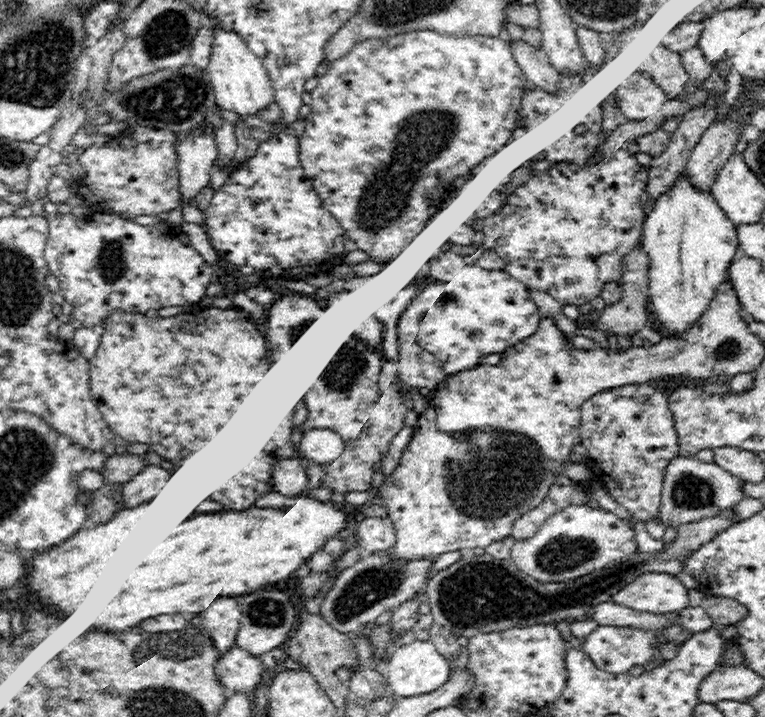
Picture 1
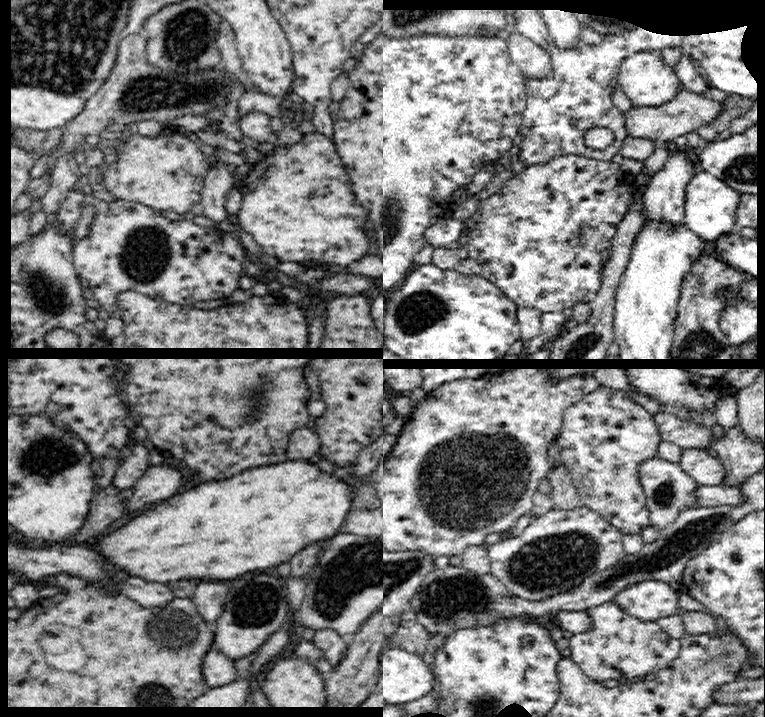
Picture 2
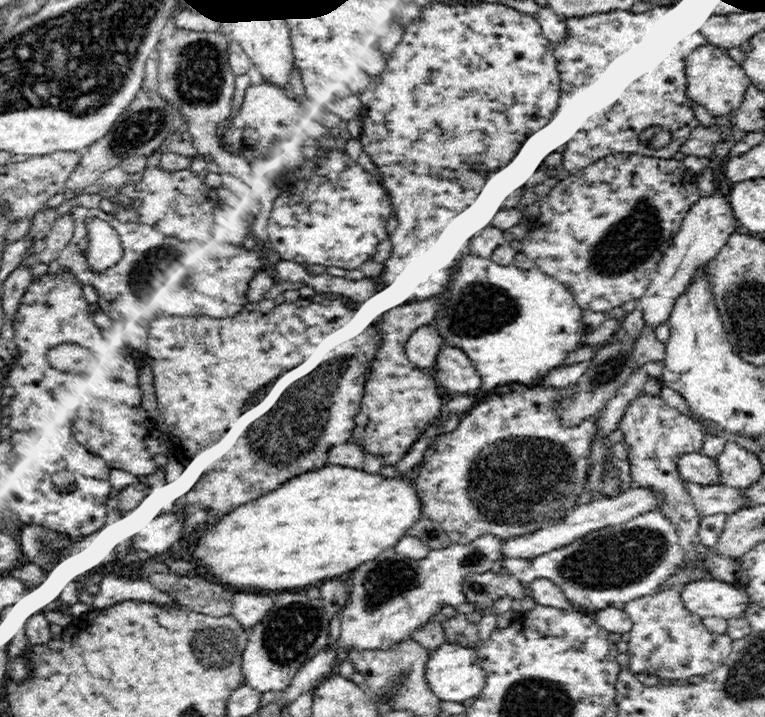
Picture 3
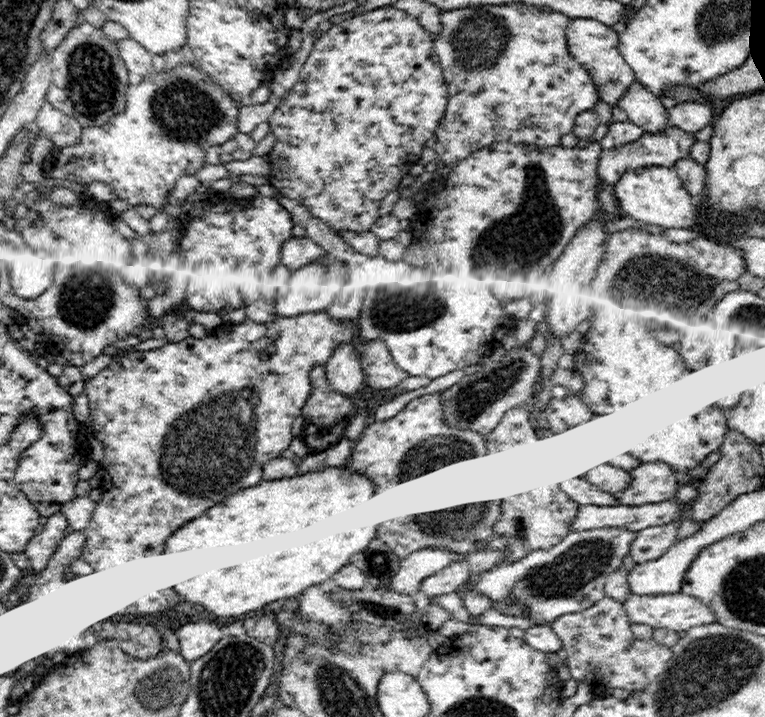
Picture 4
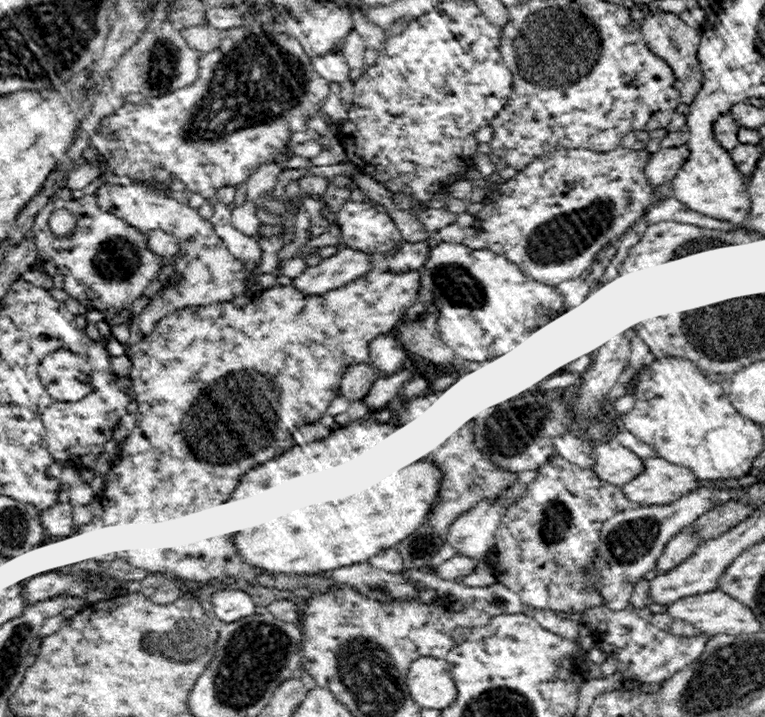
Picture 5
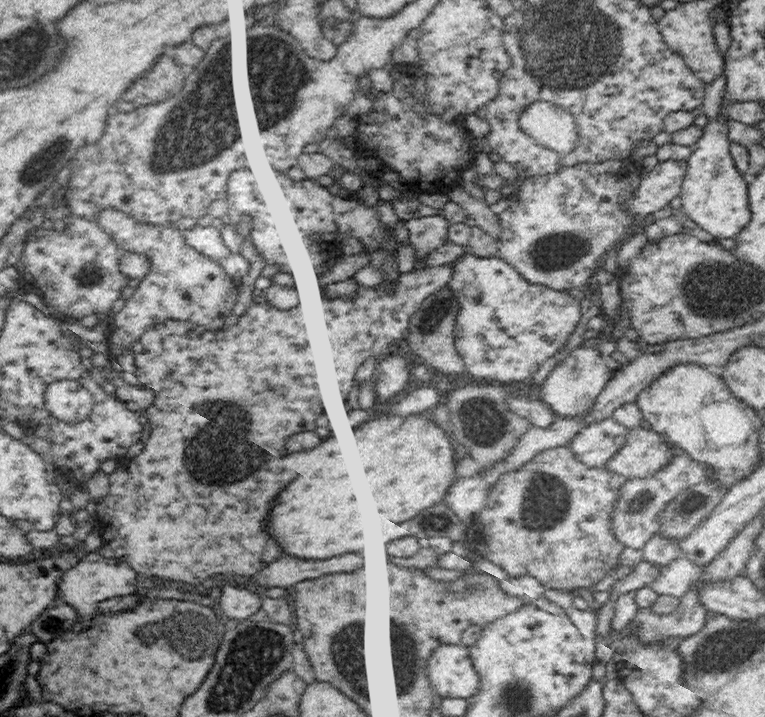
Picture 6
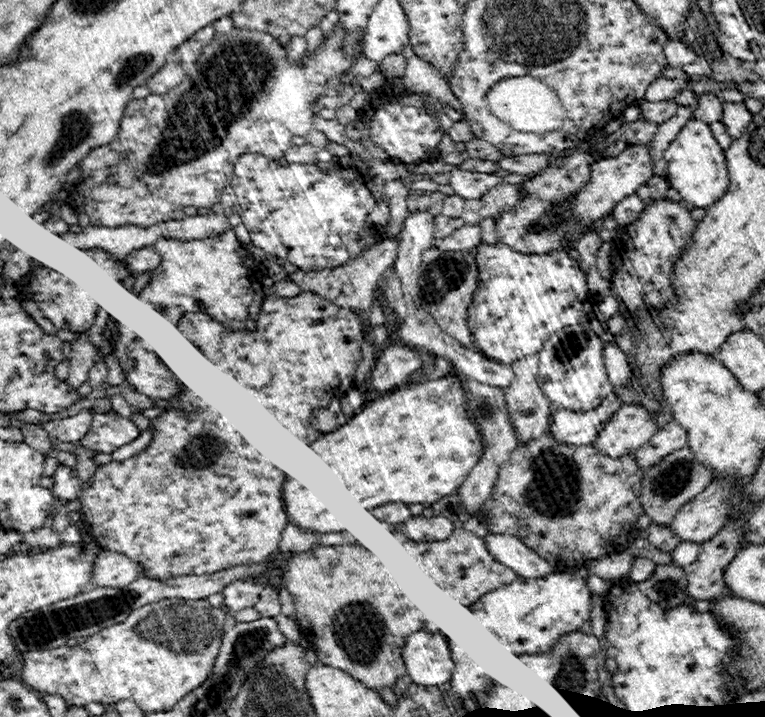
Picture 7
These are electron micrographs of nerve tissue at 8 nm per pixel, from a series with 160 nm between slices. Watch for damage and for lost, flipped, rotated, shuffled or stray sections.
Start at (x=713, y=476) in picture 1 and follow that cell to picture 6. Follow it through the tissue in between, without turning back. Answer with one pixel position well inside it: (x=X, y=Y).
(x=596, y=444)

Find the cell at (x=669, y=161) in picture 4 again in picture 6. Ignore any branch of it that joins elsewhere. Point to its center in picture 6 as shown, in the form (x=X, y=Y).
(x=664, y=183)

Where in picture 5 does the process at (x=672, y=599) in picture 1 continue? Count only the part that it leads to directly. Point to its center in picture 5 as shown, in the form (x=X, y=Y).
(x=716, y=613)

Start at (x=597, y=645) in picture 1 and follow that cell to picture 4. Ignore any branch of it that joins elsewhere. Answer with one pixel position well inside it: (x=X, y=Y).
(x=599, y=642)

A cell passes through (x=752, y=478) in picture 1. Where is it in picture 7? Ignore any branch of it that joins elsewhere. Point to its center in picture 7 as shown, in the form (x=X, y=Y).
(x=632, y=425)

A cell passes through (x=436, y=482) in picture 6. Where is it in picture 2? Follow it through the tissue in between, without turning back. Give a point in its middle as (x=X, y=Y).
(x=232, y=528)

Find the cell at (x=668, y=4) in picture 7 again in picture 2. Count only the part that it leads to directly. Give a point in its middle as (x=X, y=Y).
(x=647, y=81)

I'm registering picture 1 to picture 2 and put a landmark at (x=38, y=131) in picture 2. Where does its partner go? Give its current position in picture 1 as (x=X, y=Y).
(x=11, y=144)

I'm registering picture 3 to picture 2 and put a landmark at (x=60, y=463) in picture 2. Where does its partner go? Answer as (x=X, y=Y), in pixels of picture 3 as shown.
(x=85, y=467)

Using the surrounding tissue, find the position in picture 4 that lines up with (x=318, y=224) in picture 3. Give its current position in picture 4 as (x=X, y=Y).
(x=221, y=246)

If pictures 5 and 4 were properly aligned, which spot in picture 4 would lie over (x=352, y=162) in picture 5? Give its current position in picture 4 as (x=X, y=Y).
(x=289, y=188)

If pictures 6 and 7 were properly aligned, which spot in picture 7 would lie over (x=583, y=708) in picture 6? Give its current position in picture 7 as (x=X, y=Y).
(x=573, y=671)

